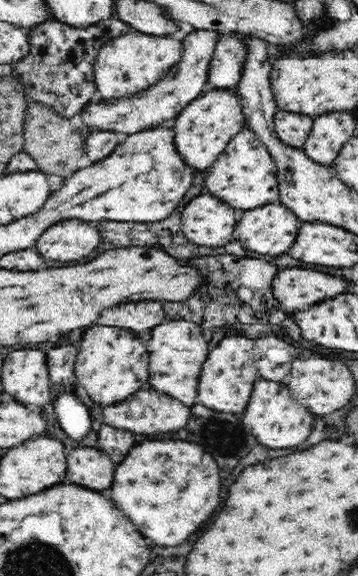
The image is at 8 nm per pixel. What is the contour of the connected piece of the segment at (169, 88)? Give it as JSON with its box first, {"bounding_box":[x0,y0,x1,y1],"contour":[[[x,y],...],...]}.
{"bounding_box":[80,27,222,135],"contour":[[[193,27],[191,32],[179,40],[181,42],[180,62],[172,66],[170,72],[161,81],[140,94],[134,94],[124,100],[116,100],[116,104],[103,104],[101,101],[97,104],[88,104],[80,114],[82,120],[93,131],[111,130],[127,135],[169,125],[179,112],[199,97],[202,86],[207,82],[209,62],[214,56],[221,35],[222,33],[217,30]]]}

